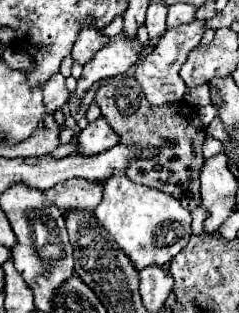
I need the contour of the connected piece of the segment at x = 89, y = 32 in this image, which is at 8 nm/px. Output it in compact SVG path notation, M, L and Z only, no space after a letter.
M85 16L81 20L81 30L73 48L73 60L79 64L87 64L95 52L105 48L111 42L109 36L103 34L103 28L95 26L95 20L91 16Z

